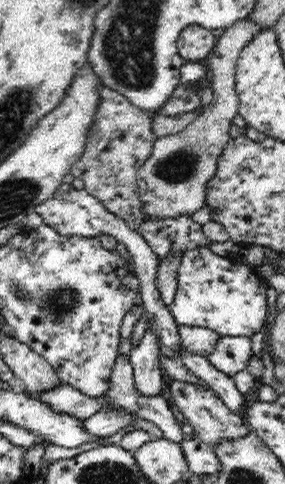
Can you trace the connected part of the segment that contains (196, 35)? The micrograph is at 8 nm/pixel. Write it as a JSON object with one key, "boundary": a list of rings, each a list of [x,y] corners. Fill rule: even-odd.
{"boundary":[[[191,25],[181,33],[177,41],[178,55],[184,62],[204,63],[212,55],[215,39],[209,30]]]}

